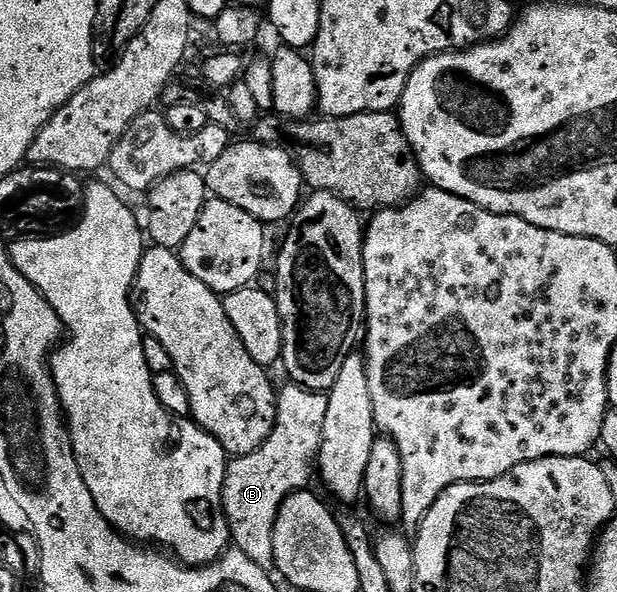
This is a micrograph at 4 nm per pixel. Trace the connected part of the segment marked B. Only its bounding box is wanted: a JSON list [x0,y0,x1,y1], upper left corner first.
[222,383,328,572]

